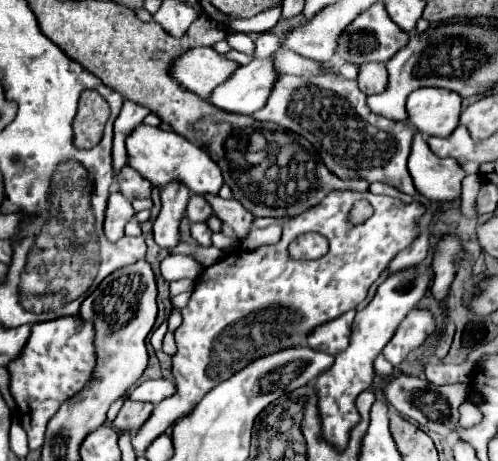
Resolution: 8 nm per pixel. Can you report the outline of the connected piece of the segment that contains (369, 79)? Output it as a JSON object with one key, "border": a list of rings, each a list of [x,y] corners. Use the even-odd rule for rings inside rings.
{"border":[[[368,62],[364,66],[360,66],[358,78],[356,78],[360,90],[364,90],[364,94],[378,94],[386,88],[388,84],[388,74],[386,74],[386,66],[380,62]]]}

